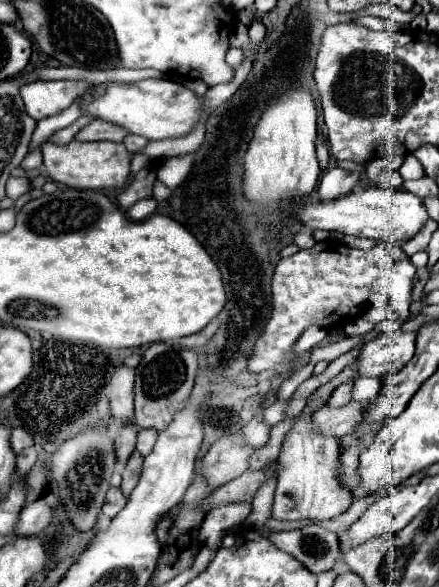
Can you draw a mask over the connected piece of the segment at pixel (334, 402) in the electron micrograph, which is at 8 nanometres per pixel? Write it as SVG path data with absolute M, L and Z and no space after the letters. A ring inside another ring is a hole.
M347 383L347 385L339 385L329 401L327 401L327 407L345 407L349 401L351 401L351 389L353 389L353 383Z

